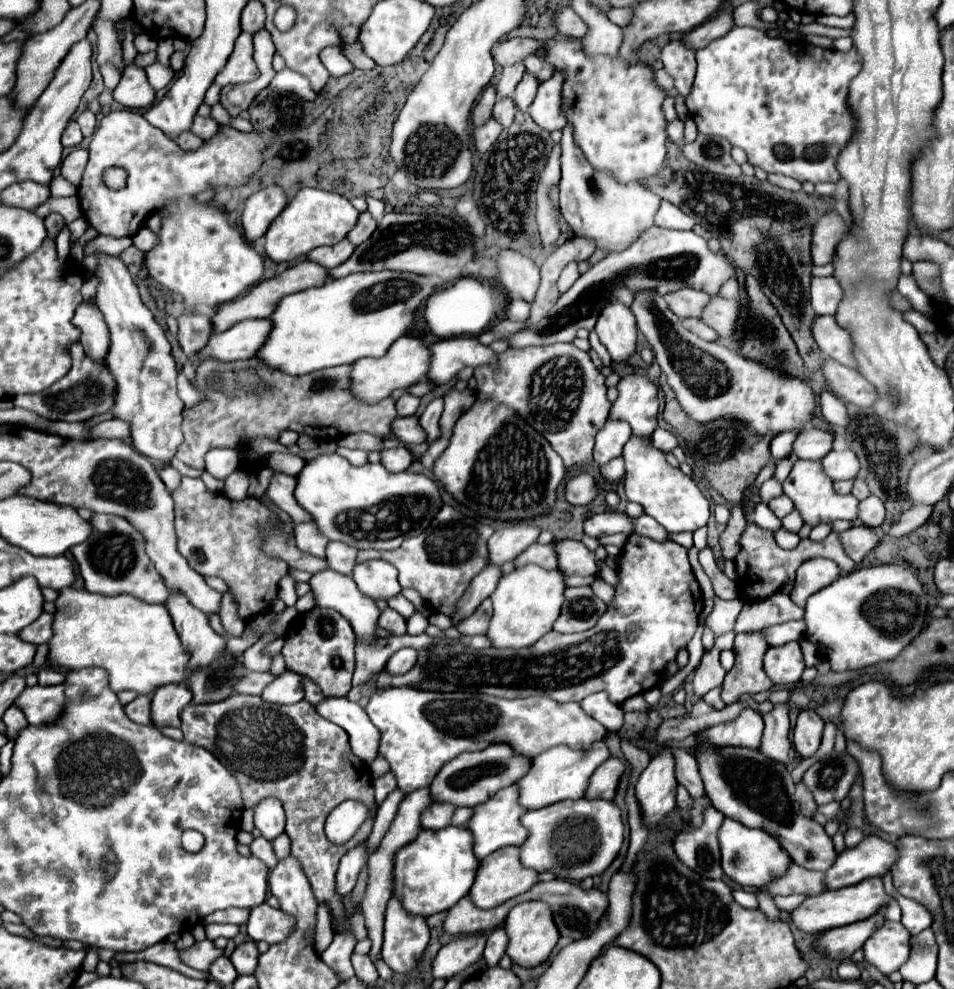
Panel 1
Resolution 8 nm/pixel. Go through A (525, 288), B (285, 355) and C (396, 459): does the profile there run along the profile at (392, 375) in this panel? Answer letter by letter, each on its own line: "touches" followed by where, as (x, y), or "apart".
A: apart
B: touches (385, 352)
C: apart

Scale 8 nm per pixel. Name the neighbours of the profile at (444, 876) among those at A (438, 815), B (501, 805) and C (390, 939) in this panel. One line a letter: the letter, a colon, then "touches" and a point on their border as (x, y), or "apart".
A: touches (437, 829)
B: touches (473, 843)
C: touches (406, 909)

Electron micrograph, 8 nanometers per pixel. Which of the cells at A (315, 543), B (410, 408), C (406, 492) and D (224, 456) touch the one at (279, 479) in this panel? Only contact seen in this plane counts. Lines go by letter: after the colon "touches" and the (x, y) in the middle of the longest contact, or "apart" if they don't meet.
A: touches (302, 522)
B: apart
C: touches (299, 503)
D: apart

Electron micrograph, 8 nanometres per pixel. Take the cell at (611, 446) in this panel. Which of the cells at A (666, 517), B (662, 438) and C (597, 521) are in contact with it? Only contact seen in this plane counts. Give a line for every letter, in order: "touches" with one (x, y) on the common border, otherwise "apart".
A: touches (624, 445)
B: apart
C: apart

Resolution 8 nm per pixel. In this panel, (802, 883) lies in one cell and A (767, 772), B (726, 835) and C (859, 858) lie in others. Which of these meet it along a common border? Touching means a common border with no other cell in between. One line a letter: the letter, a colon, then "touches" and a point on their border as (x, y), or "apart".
A: touches (807, 869)
B: touches (778, 875)
C: touches (823, 882)

